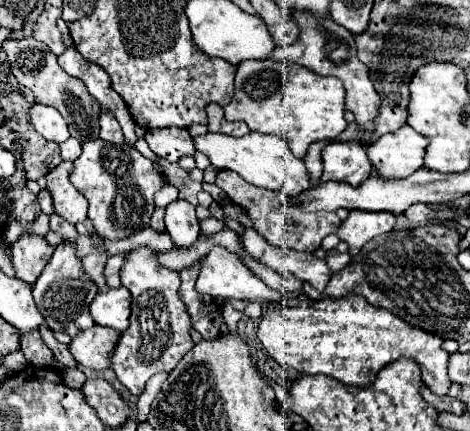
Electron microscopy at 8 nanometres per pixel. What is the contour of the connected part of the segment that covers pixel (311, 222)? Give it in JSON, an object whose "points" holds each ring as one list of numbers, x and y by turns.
{"points":[[219,170,215,184,237,204,241,206,249,220,253,222,253,228,273,246,279,246,283,250,297,250,297,252,313,252,321,246,321,240,329,234,333,234,339,228,339,216,335,212,301,212,301,206,297,204,283,204,277,200,275,192,259,190,257,186,247,186,247,182,229,170]]}

